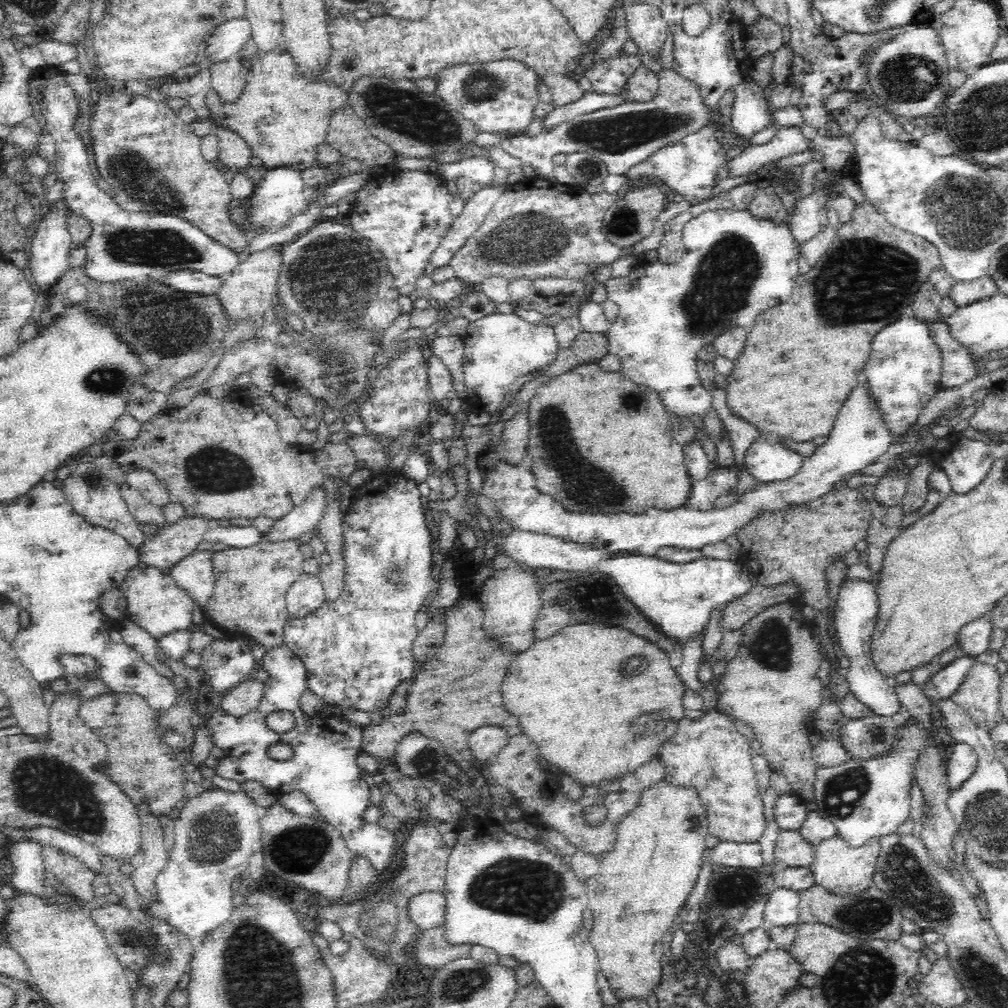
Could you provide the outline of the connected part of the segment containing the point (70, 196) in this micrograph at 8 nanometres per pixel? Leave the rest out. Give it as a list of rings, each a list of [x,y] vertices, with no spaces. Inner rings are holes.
[[[44,65],[37,68],[34,74],[30,77],[27,87],[33,102],[39,106],[44,120],[46,120],[45,130],[50,131],[54,136],[56,144],[56,156],[55,165],[58,173],[58,179],[64,182],[65,192],[64,200],[67,202],[71,215],[84,215],[92,221],[92,236],[84,241],[84,250],[86,254],[85,262],[87,263],[87,274],[91,276],[93,280],[104,281],[116,281],[124,280],[140,280],[140,278],[150,277],[153,279],[162,279],[168,277],[172,272],[176,270],[196,270],[204,274],[212,274],[213,276],[225,277],[229,272],[232,272],[241,260],[244,260],[252,252],[268,248],[269,246],[282,246],[290,243],[294,238],[297,238],[301,233],[304,233],[315,224],[319,219],[319,212],[321,207],[326,207],[335,204],[338,196],[347,196],[350,193],[358,192],[362,188],[362,184],[358,184],[356,178],[352,180],[346,180],[344,188],[342,184],[336,186],[333,184],[329,186],[330,194],[328,194],[328,188],[323,192],[325,198],[321,201],[310,203],[303,211],[300,211],[296,216],[293,216],[288,224],[285,224],[280,230],[272,233],[252,234],[248,237],[246,246],[241,251],[236,251],[232,247],[224,245],[212,239],[210,235],[204,233],[198,227],[192,223],[186,222],[183,218],[172,216],[168,214],[160,213],[144,213],[134,212],[128,213],[126,210],[120,209],[120,206],[113,201],[112,195],[109,192],[100,190],[94,183],[94,174],[92,174],[92,166],[90,166],[90,146],[88,142],[83,140],[81,134],[81,125],[76,120],[80,116],[80,107],[78,104],[85,104],[82,98],[76,95],[74,87],[70,85],[68,76],[59,65]]]

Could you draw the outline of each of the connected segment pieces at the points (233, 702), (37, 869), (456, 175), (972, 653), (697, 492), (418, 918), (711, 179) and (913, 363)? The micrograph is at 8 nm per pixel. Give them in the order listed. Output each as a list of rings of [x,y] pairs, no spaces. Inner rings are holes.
[[[251,675],[239,686],[226,692],[220,701],[215,701],[220,709],[234,717],[256,710],[264,696],[265,684],[254,677]]]
[[[12,842],[5,847],[14,872],[9,875],[8,883],[15,892],[32,895],[44,900],[56,899],[59,890],[44,881],[45,866],[41,860],[41,848],[37,842]]]
[[[484,156],[462,159],[456,163],[438,164],[437,172],[454,186],[458,179],[468,179],[479,187],[493,184],[495,165]]]
[[[988,614],[964,626],[964,629],[961,629],[960,634],[958,634],[956,643],[960,647],[960,651],[962,651],[962,655],[975,659],[988,650],[990,634],[992,634],[993,630]]]
[[[735,467],[720,468],[711,476],[695,480],[687,506],[694,510],[710,510],[718,496],[730,492],[736,482],[738,474]]]
[[[435,891],[411,896],[407,902],[407,913],[414,926],[422,931],[441,926],[445,913],[445,896]]]
[[[709,125],[689,134],[676,145],[664,148],[660,153],[650,156],[648,160],[634,166],[626,175],[628,183],[636,183],[640,179],[654,179],[660,183],[666,183],[668,189],[674,194],[680,194],[684,199],[694,206],[708,198],[714,198],[713,188],[718,180],[715,174],[720,166],[724,166],[730,159],[731,154],[722,148],[716,138],[712,138],[714,127]]]
[[[916,316],[890,321],[890,324],[876,333],[871,346],[872,352],[866,362],[868,383],[883,410],[890,433],[895,439],[904,437],[936,391],[940,390],[940,349],[936,346],[930,329]]]

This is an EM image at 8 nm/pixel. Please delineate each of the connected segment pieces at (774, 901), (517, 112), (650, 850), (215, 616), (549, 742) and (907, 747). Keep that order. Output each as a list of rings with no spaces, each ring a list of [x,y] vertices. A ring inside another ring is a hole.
[[[786,888],[770,893],[764,910],[766,927],[790,926],[799,922],[799,894]]]
[[[520,59],[466,64],[446,68],[436,79],[436,94],[440,95],[450,108],[472,120],[480,132],[510,134],[511,137],[516,137],[525,135],[534,120],[534,108],[541,102],[538,94],[541,79],[536,69]]]
[[[660,779],[639,795],[636,808],[623,816],[617,826],[614,850],[600,860],[599,871],[584,882],[589,896],[588,907],[594,919],[589,941],[596,951],[600,971],[618,1000],[647,998],[653,992],[653,986],[659,983],[663,962],[668,957],[667,947],[662,942],[663,935],[681,918],[681,907],[690,896],[702,868],[706,836],[709,834],[708,811],[704,809],[694,785]]]
[[[263,534],[252,546],[211,550],[209,556],[216,582],[204,610],[208,618],[212,618],[216,628],[223,629],[225,635],[242,632],[265,651],[274,646],[282,646],[286,620],[290,616],[285,594],[289,586],[303,573],[305,557],[298,549],[300,543],[297,539],[272,541]]]
[[[592,624],[569,625],[562,628],[552,638],[541,642],[536,642],[533,646],[516,655],[509,663],[508,670],[502,682],[502,698],[503,705],[509,710],[509,713],[522,724],[522,730],[526,737],[536,745],[536,749],[540,751],[540,755],[548,760],[548,764],[556,773],[566,774],[575,781],[584,786],[602,786],[603,783],[612,782],[614,778],[620,778],[627,772],[636,772],[645,762],[659,754],[660,744],[667,742],[677,729],[676,724],[684,717],[685,708],[682,705],[682,697],[685,692],[685,686],[681,678],[678,676],[675,668],[670,665],[668,656],[652,646],[650,642],[644,642],[642,638],[636,638],[634,634],[628,634],[626,630],[616,630],[616,628],[606,628],[606,626],[592,626]],[[626,662],[636,662],[636,670],[628,672],[630,664]]]
[[[913,718],[895,732],[893,749],[870,761],[850,759],[832,768],[818,768],[814,782],[816,811],[837,828],[837,835],[850,848],[862,848],[872,840],[894,834],[910,817],[910,788],[918,754],[926,746],[925,730]]]

